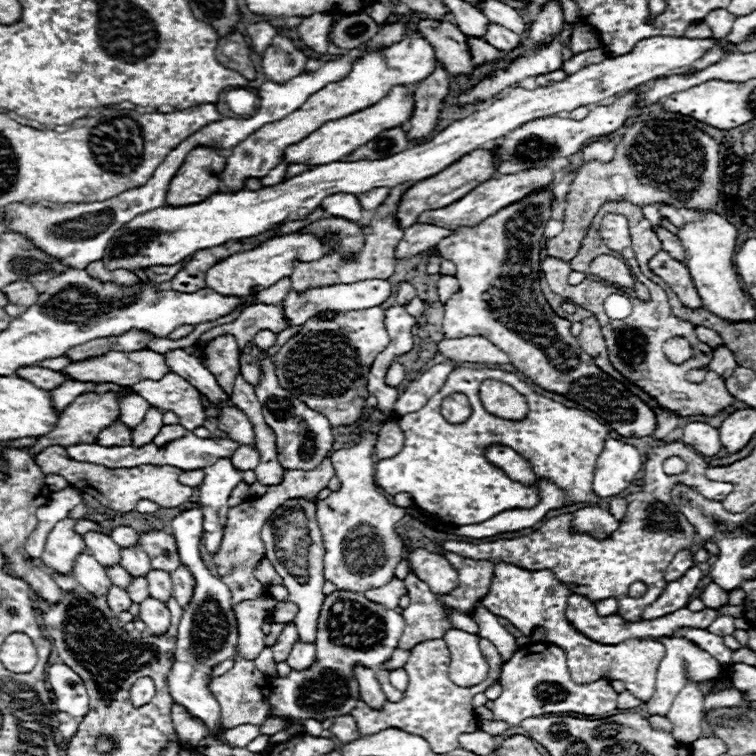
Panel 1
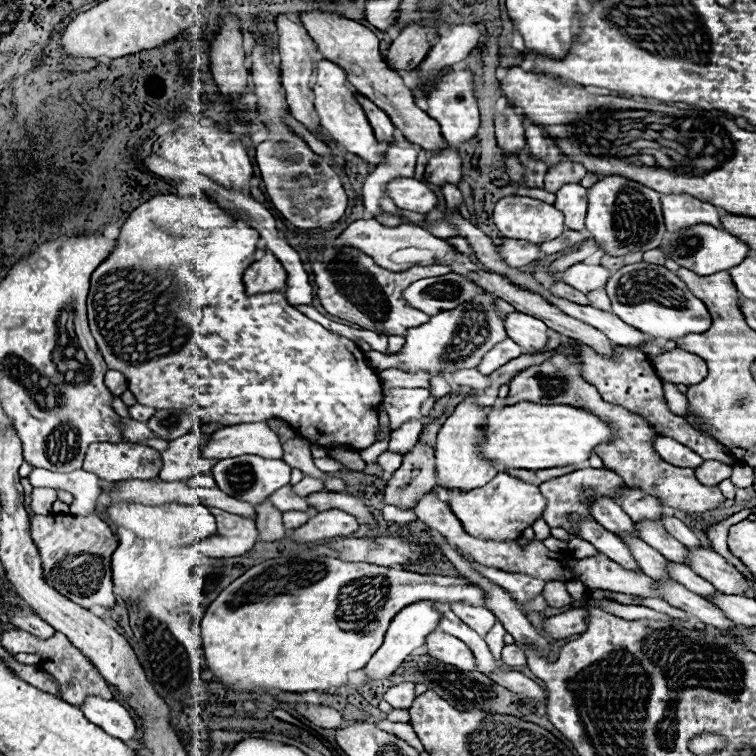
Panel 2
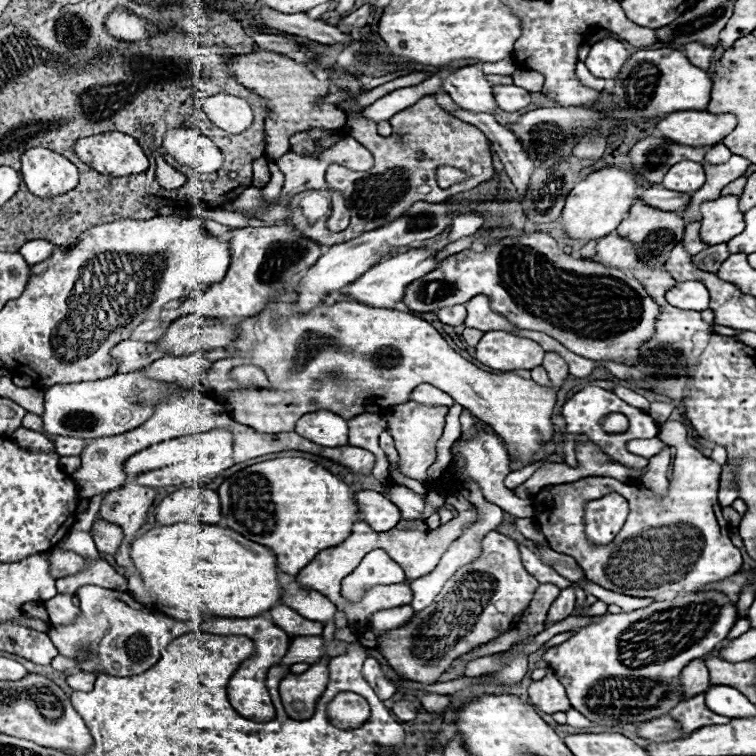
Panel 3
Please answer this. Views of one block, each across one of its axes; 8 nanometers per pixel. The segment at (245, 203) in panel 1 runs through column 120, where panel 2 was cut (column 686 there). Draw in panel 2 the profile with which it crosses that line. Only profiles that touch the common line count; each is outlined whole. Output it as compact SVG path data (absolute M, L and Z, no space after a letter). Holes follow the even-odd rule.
M694 224L680 232L666 232L662 244L658 246L668 258L678 262L682 268L696 272L698 276L710 276L714 272L726 272L740 264L748 256L748 246L736 236L728 234L722 228L714 228L710 224Z

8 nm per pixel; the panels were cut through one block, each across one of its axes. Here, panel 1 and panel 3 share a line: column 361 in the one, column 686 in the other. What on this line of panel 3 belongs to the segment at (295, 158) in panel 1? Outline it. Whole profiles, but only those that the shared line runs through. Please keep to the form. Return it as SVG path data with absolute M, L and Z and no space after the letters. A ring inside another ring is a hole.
M702 110L674 112L656 124L660 136L682 146L714 146L732 132L736 118L732 114L710 114Z

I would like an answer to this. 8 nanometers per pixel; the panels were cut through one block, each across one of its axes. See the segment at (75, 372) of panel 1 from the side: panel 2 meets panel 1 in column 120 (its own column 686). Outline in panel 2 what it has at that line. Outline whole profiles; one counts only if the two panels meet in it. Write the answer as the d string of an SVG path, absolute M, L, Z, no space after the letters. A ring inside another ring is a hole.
M680 348L666 350L658 356L650 356L650 362L662 382L692 386L706 378L704 360L700 356L684 352Z

